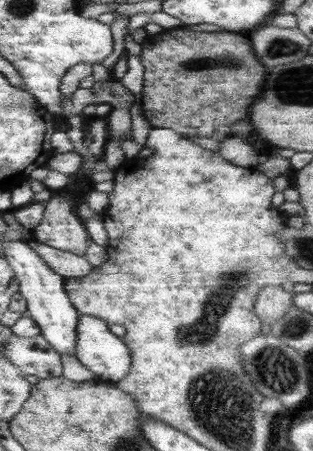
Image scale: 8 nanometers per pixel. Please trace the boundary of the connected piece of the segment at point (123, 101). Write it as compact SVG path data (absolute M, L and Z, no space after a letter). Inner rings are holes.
M109 76L103 82L95 82L93 88L79 88L71 100L64 99L63 119L69 115L80 115L89 104L109 104L112 109L131 110L137 98L121 81Z

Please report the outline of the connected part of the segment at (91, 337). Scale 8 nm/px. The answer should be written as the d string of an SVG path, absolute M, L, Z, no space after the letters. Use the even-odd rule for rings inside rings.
M81 315L78 327L76 358L97 378L117 384L132 367L132 356L128 344L111 332L108 322L100 316Z

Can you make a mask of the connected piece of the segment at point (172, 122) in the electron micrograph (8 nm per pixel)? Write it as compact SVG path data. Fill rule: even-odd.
M180 27L147 36L141 44L145 66L142 96L143 117L151 129L169 128L185 137L212 138L221 141L233 136L233 124L249 121L251 108L263 96L269 68L263 66L247 35L227 32L197 32Z

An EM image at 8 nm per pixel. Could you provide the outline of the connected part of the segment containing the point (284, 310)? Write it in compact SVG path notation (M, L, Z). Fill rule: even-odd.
M268 286L260 292L256 302L256 315L271 326L288 314L294 305L295 293L287 293L280 286Z

